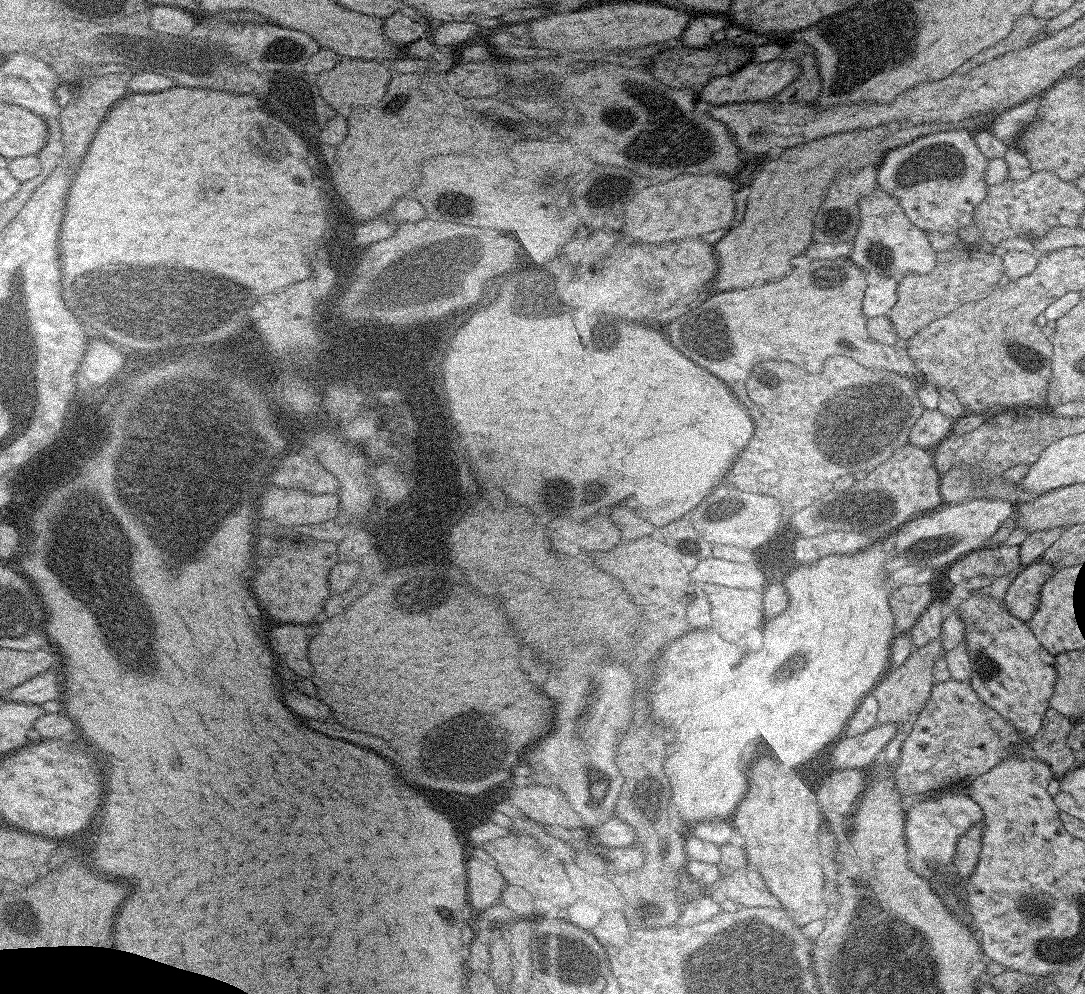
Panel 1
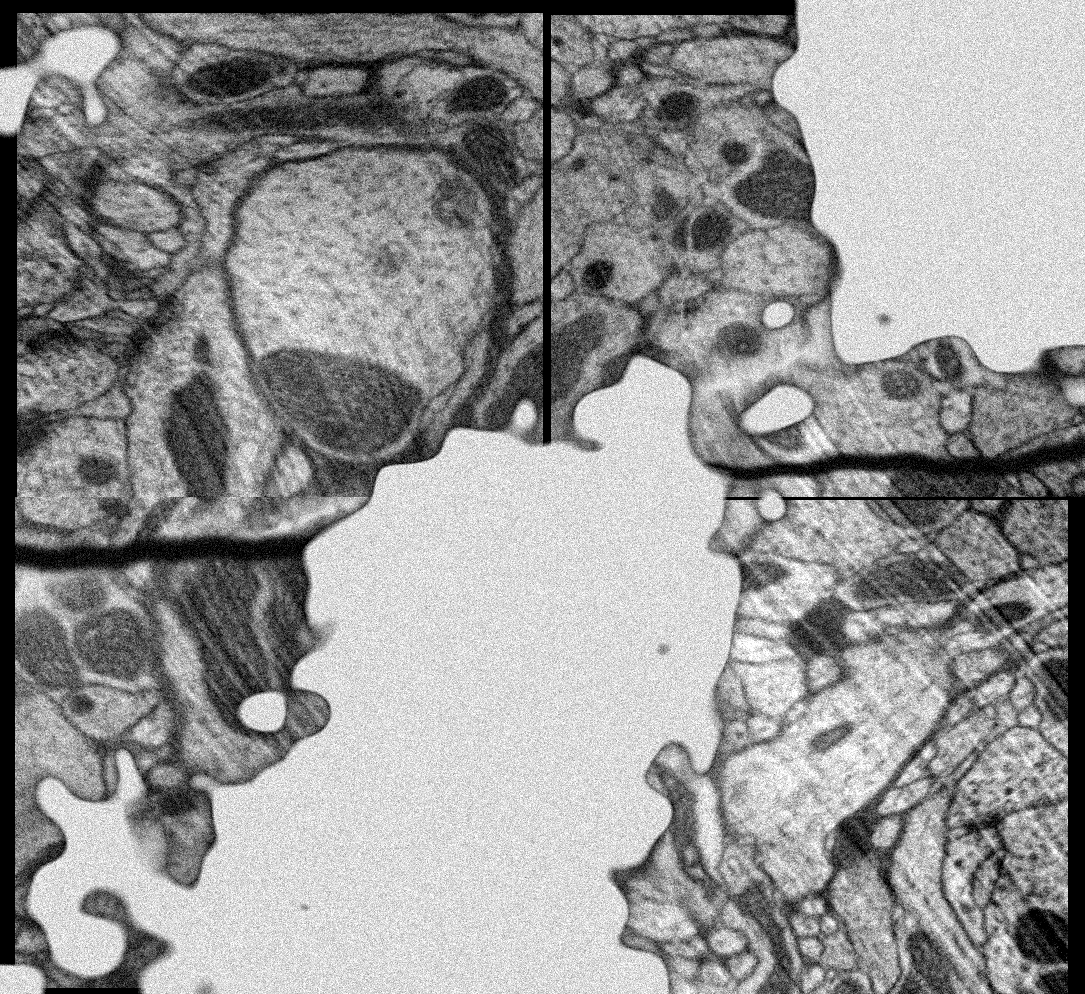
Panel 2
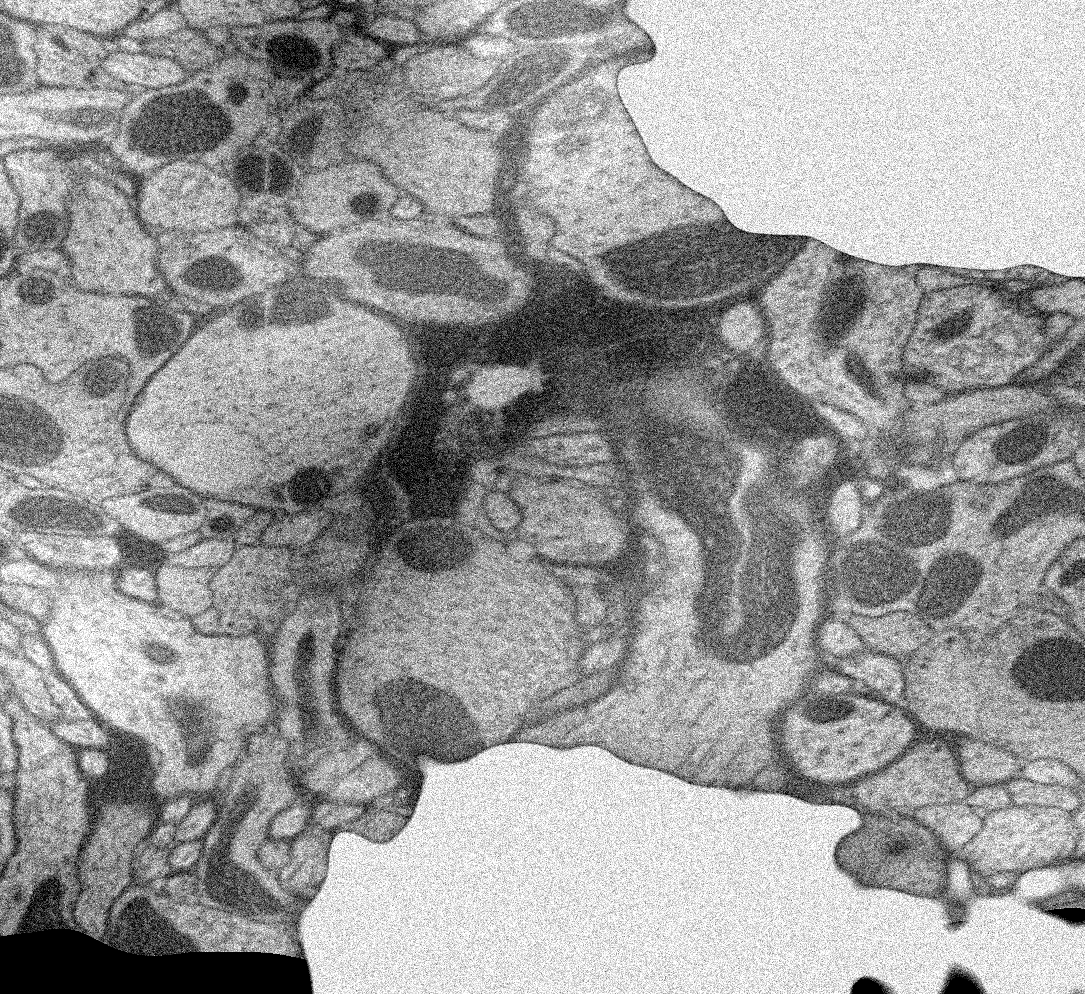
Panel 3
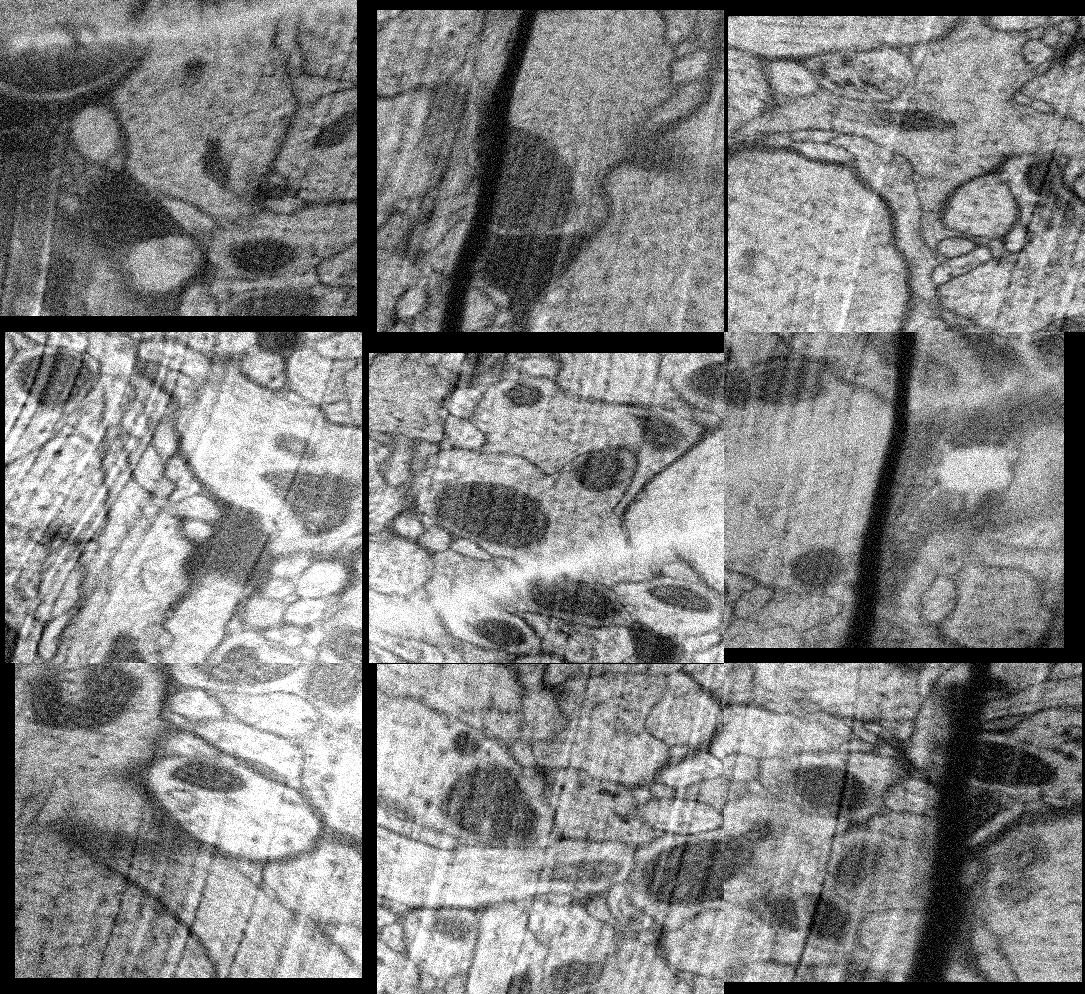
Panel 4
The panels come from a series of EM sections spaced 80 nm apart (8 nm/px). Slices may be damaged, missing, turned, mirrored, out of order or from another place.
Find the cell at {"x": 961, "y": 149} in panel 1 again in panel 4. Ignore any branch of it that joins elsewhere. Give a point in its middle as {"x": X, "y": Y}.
{"x": 440, "y": 942}

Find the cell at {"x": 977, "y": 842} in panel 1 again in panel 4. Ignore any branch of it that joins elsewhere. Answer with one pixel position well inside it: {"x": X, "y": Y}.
{"x": 60, "y": 574}

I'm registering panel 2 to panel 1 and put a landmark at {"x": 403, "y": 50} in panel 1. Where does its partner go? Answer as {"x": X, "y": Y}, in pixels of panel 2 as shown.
{"x": 596, "y": 103}

